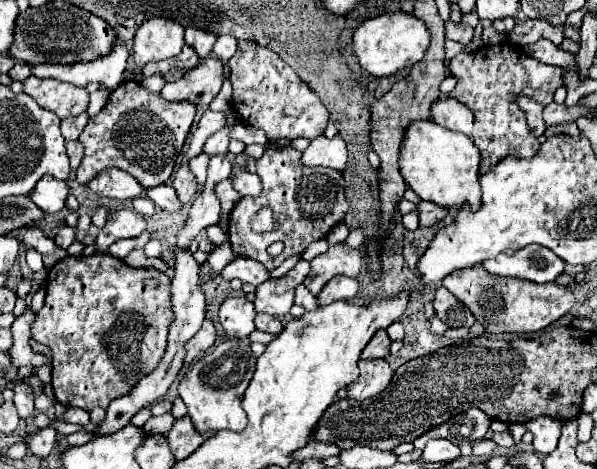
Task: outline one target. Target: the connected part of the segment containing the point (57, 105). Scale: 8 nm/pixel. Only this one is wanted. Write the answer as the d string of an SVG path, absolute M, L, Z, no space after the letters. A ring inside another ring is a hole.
M31 75L27 77L27 81L23 81L23 91L31 95L41 107L57 113L57 117L61 119L85 113L89 103L87 89L57 79L39 79Z

